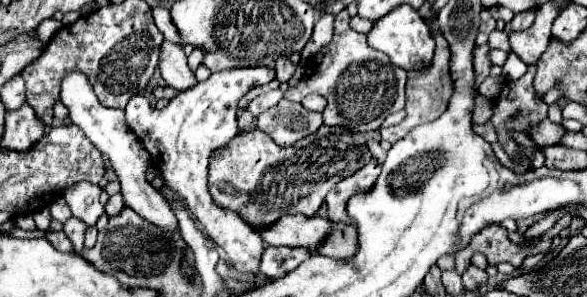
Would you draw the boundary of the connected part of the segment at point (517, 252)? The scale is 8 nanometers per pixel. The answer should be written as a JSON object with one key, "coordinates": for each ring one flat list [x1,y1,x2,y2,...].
{"coordinates":[[492,225,492,227,484,229,484,233,478,233,472,239,472,245,468,245,468,249,462,249,460,253,456,253,456,271,462,275,470,267,470,259,474,253,484,253,488,257,488,263,492,263,492,265,506,261,506,263,512,263,514,267,520,267,524,257,546,249,544,237,546,235,542,235,540,243,536,243,536,245,522,247,508,239,508,231,504,227]]}

